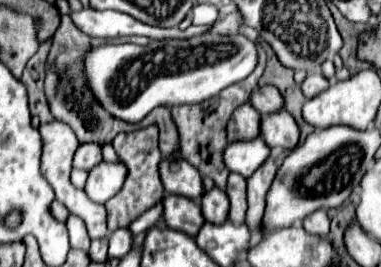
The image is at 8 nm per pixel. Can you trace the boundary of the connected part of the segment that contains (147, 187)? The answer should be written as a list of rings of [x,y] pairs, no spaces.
[[[151,124],[147,128],[131,130],[131,132],[119,132],[113,140],[113,148],[117,156],[123,160],[123,164],[129,168],[127,180],[119,194],[111,198],[111,204],[123,204],[123,226],[129,226],[135,218],[139,218],[145,210],[149,210],[161,196],[163,196],[163,184],[159,178],[159,162],[161,152],[157,148],[157,126]]]

